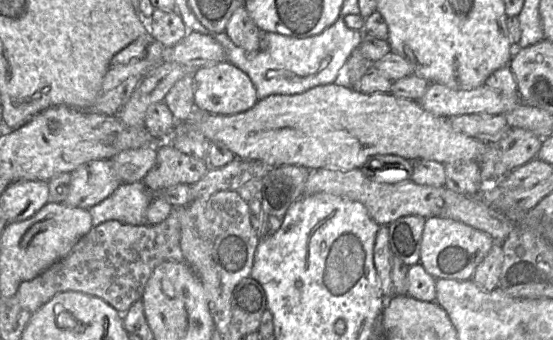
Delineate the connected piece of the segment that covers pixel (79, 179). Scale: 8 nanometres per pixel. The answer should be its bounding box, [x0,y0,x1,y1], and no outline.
[64,159,121,209]

